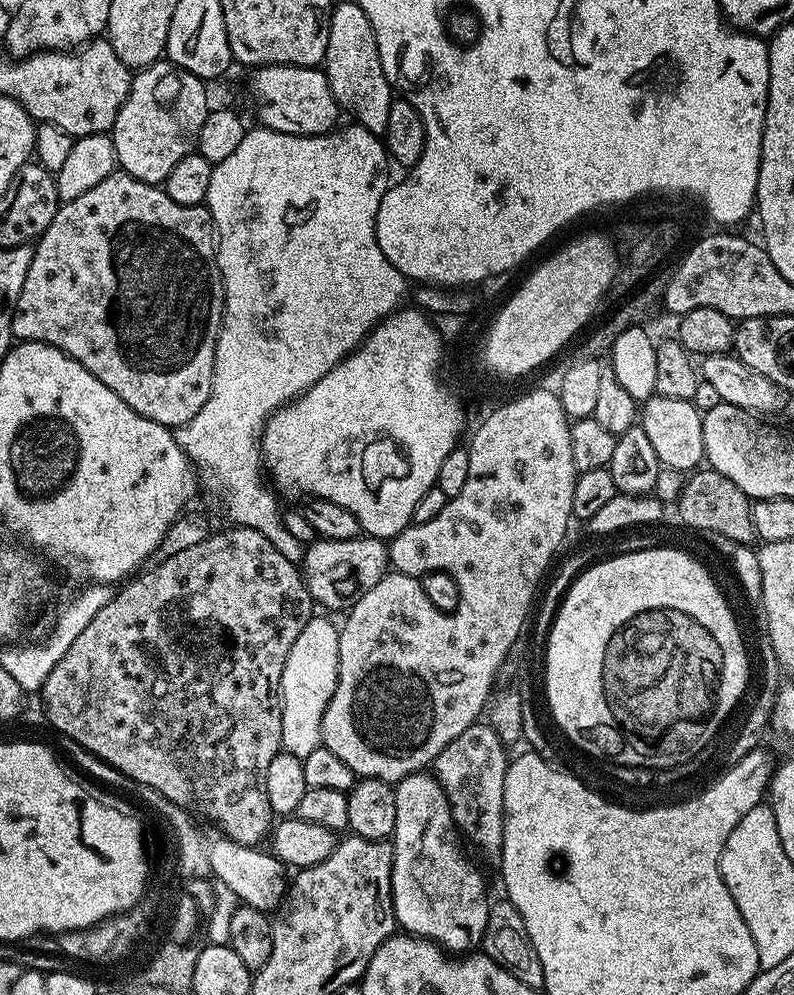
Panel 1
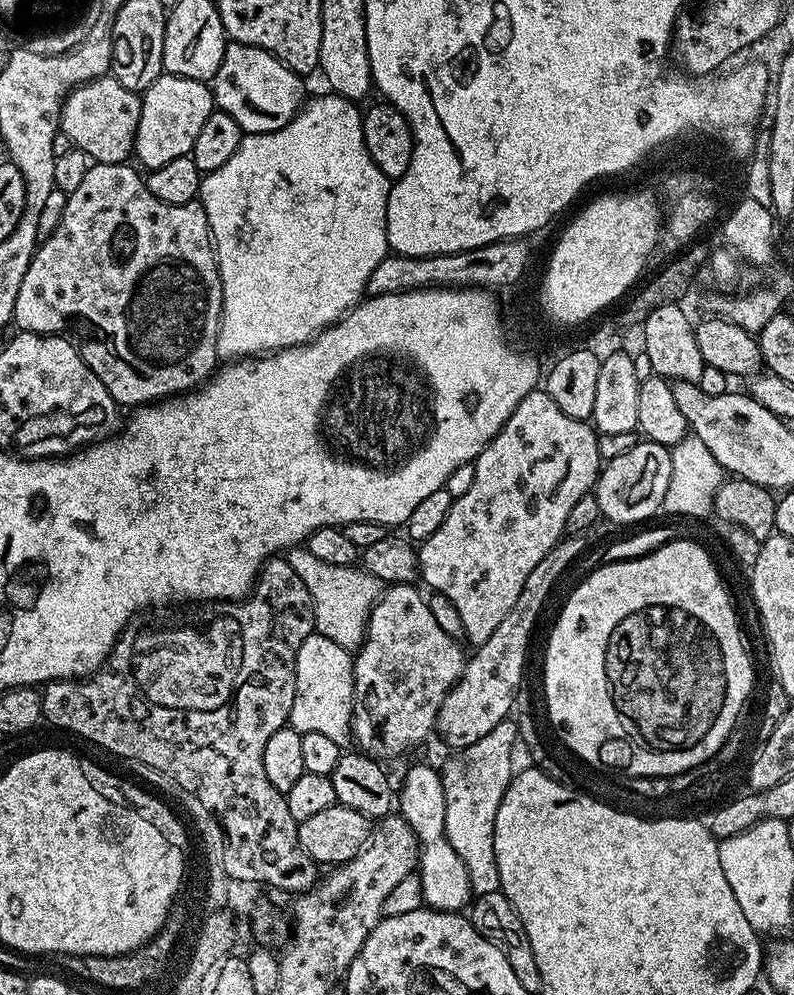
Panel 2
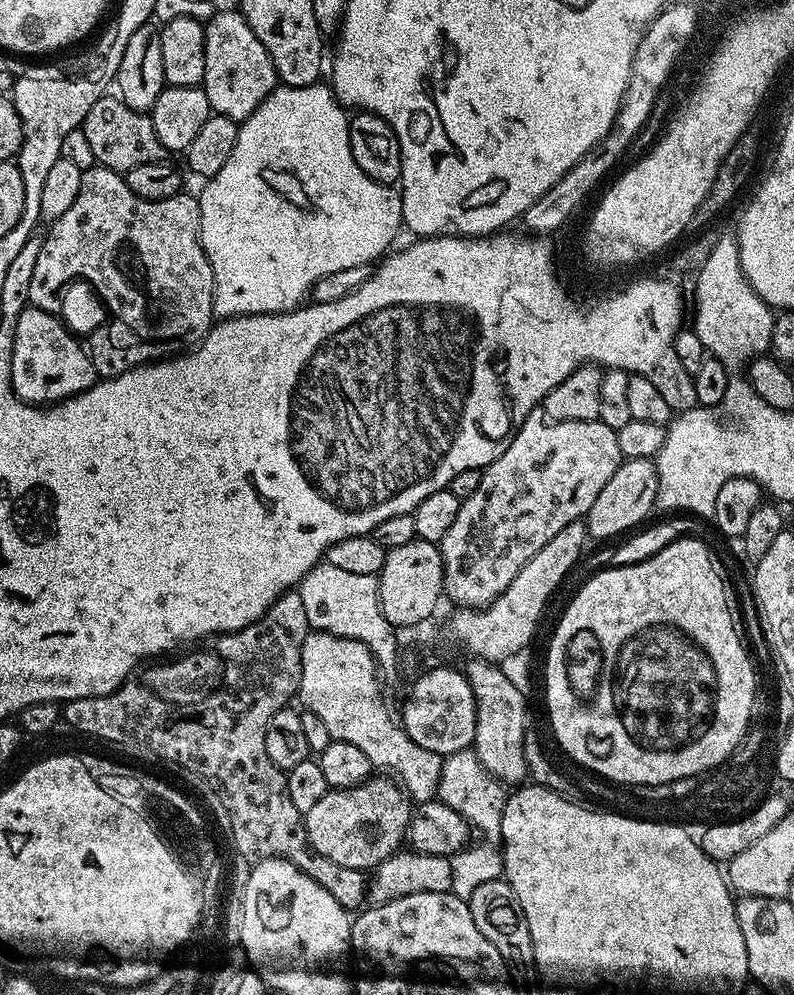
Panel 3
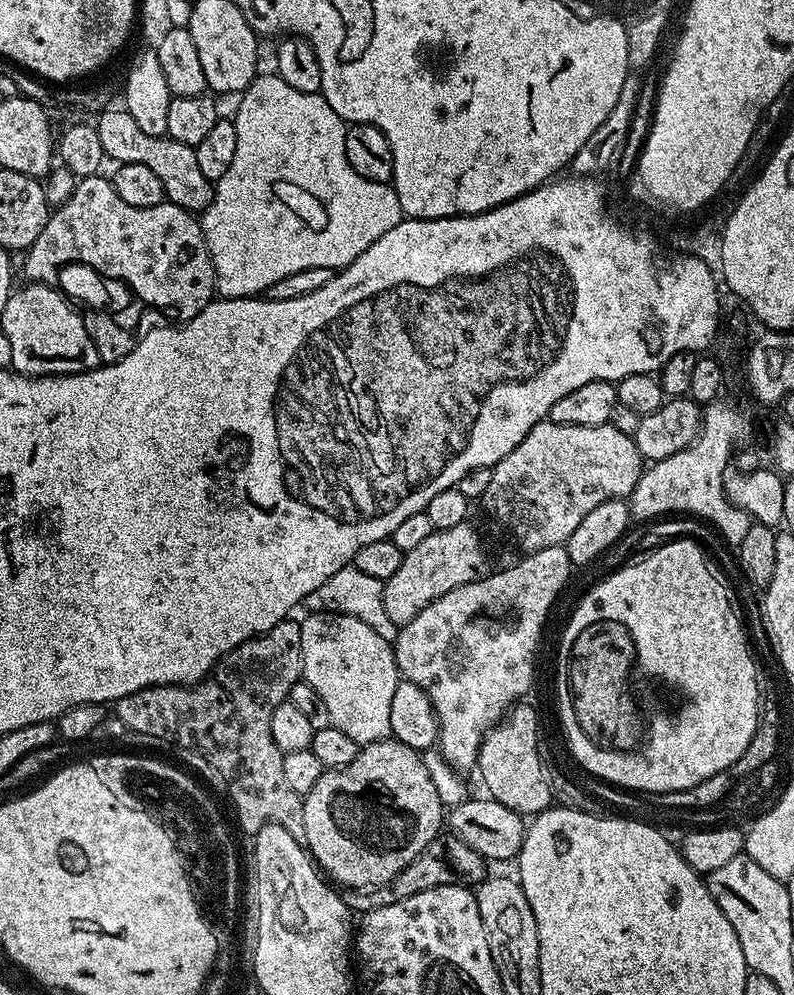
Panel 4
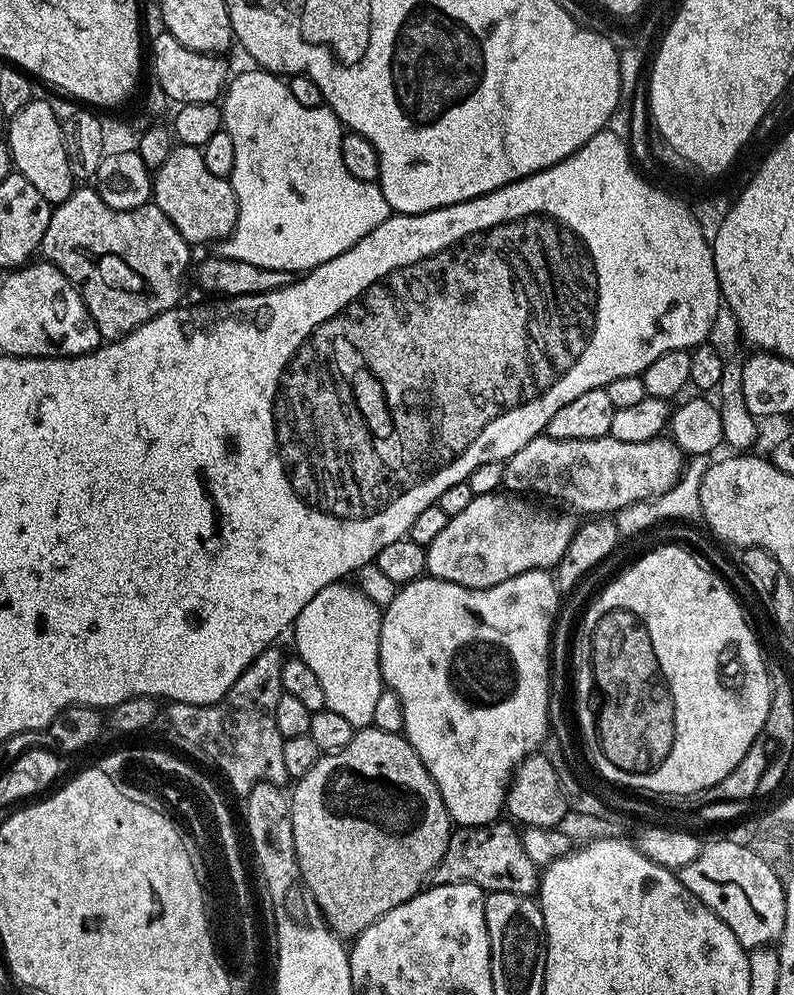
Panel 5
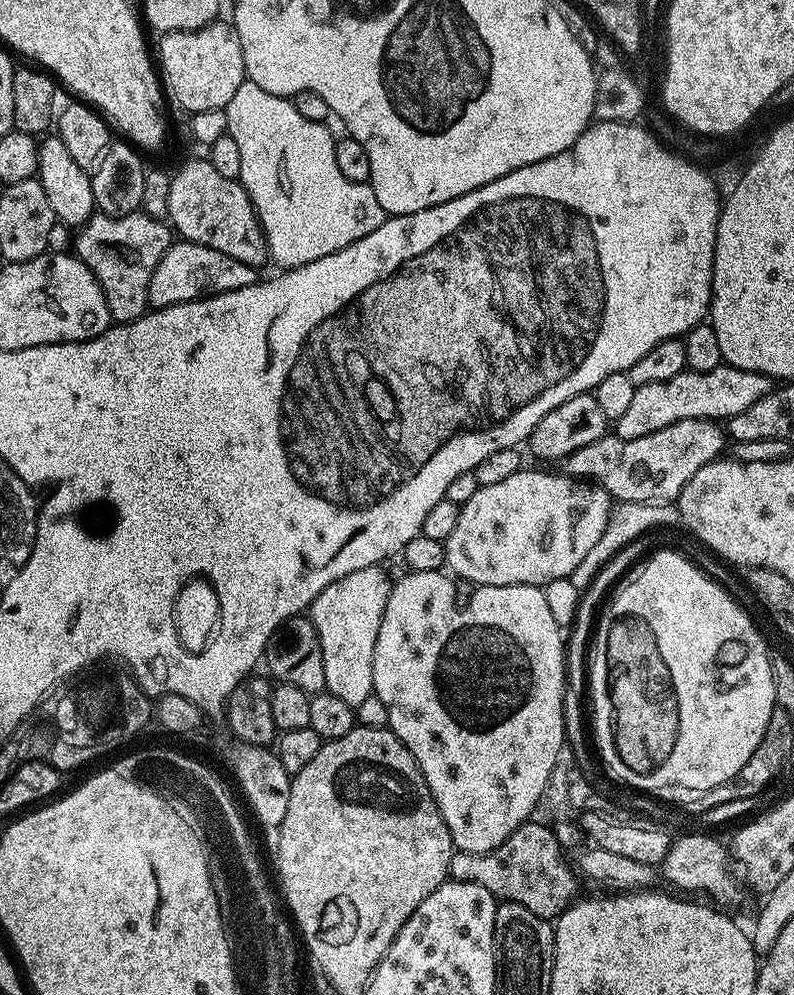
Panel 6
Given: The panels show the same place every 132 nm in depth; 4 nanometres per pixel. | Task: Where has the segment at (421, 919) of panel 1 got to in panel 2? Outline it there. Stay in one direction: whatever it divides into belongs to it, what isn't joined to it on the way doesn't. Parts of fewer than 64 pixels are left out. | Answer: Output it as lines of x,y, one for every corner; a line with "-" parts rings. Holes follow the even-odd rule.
416,764
398,784
398,812
404,821
414,830
420,843
420,892
424,895
423,903
439,912
460,912
469,907
473,899
470,875
466,863
458,856
457,851
446,836
446,798
443,794
440,772
428,764

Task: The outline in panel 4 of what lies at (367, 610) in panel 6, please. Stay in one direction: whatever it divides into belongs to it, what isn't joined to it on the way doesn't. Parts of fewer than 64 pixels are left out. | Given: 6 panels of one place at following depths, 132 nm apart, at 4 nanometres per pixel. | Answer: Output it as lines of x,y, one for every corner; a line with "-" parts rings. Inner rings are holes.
313,612
299,621
302,630
302,673
303,683
318,690
326,710
330,710
332,727
342,730
342,734
354,738
361,746
373,744
391,737
390,702
394,699
394,690
401,682
401,674
396,665
396,649
382,638
373,627
361,619
350,617
346,613

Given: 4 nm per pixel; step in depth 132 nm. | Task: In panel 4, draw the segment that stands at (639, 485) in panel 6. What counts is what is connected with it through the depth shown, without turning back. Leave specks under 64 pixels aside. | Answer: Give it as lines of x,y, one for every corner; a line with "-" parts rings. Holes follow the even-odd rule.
541,422
533,426
530,434
492,465
490,486
482,497
482,505
516,539
521,553
537,552
550,546
564,546
582,523
582,518
596,506
607,500
624,500
631,496
634,486
640,480
640,473
646,467
633,437
622,434
609,422
602,426
562,426

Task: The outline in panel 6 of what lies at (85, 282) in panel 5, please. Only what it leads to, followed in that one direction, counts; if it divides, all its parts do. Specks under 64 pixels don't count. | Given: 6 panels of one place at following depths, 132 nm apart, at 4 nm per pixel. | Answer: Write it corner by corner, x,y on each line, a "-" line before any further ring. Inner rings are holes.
144,211
131,212
125,216
93,214
84,224
79,225
74,255
94,274
102,286
106,306
113,321
129,324
149,311
148,287
154,266
166,254
174,242
174,232
165,221
155,220

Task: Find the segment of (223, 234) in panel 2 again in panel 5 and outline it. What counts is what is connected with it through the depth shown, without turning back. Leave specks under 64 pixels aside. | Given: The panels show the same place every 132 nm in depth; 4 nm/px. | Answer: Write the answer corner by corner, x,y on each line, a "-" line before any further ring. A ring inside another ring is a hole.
252,66
249,72
240,72
237,76
235,73
229,79
222,93
222,111
224,114
223,131
228,132
230,139
234,142
234,170
230,179
238,202
236,228
218,244
219,255
224,259
250,262
250,266
266,266
266,270
303,274
309,272
311,268
322,266
322,262
330,262
330,258
338,258
338,254
350,250
350,246
362,242
362,238
366,238
366,234
370,234
370,230
382,226
382,222
386,218
386,205
382,190
376,184
362,182
362,178
354,178
354,174
350,174
350,170
346,170
346,165
342,162
342,138
345,129
342,127
340,119
332,113
331,108
302,106
302,102
295,100
294,94
290,94
287,83
277,73
267,71
259,66

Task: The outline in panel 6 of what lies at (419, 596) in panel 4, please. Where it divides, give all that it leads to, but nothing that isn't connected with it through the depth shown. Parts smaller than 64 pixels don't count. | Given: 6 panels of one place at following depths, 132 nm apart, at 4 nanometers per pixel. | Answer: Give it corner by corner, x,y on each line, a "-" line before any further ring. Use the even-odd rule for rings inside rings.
521,470
495,486
480,486
466,503
460,505
458,526
454,526
454,534
443,541
445,565
449,569
452,567
462,579
473,580
476,586
545,586
555,579
568,578
574,566
578,566
598,543
598,538
602,538
614,501
599,484
567,474
559,475

